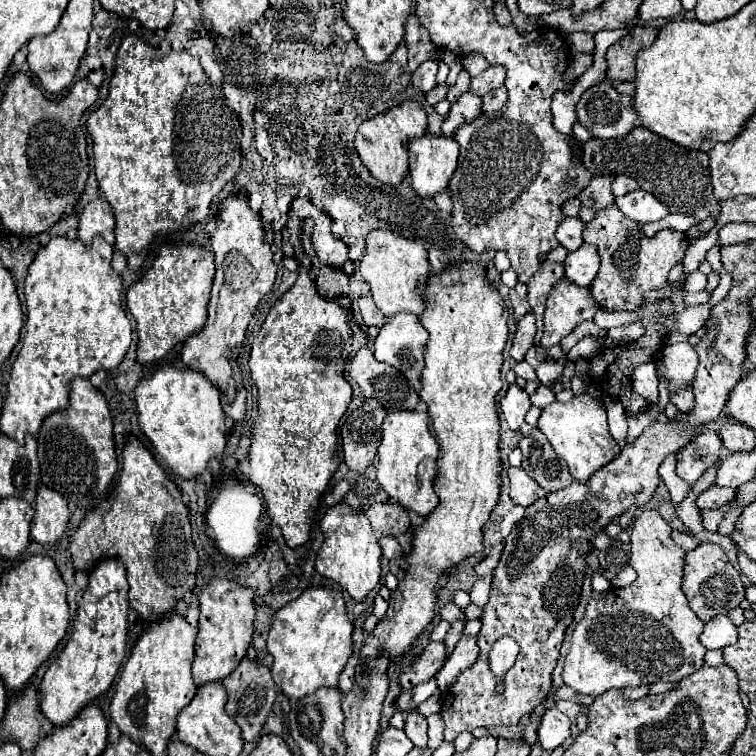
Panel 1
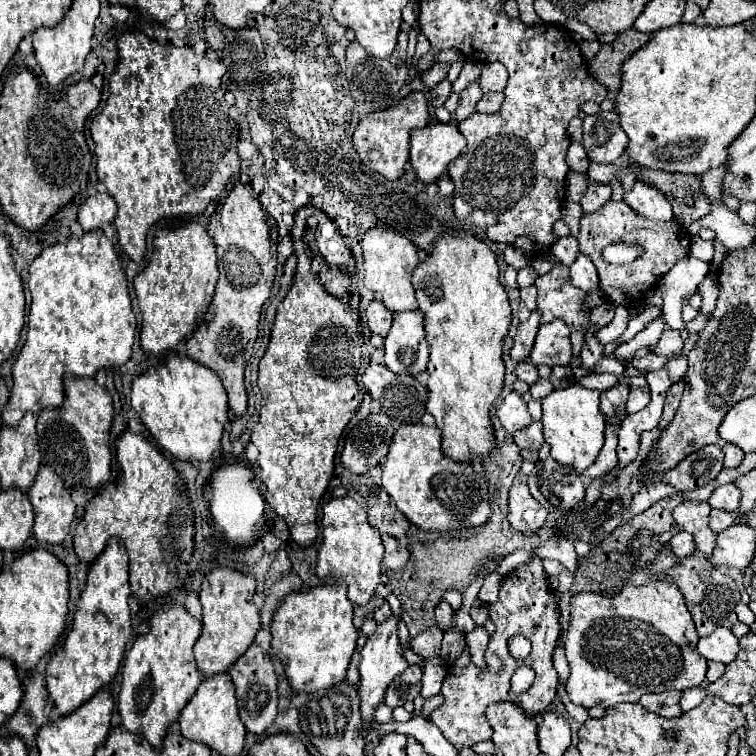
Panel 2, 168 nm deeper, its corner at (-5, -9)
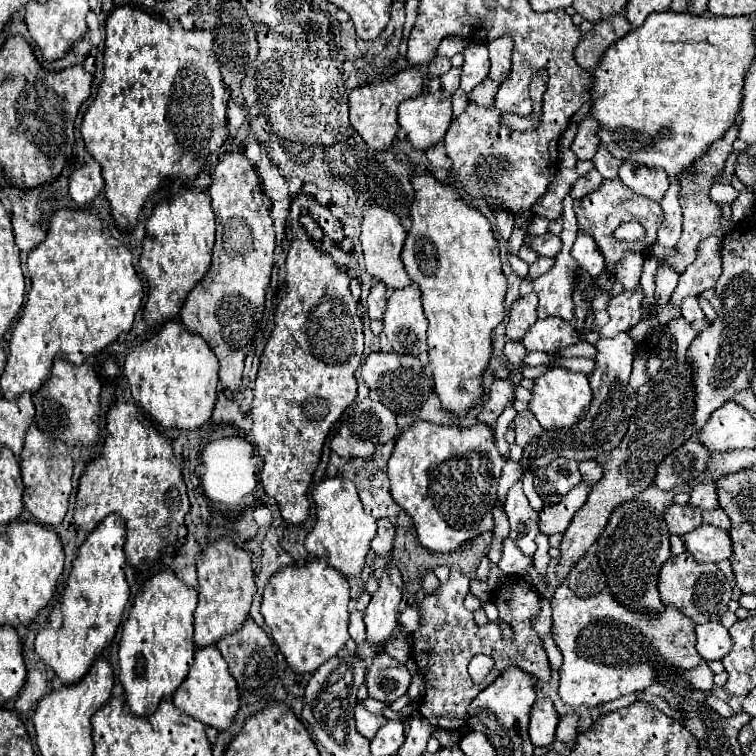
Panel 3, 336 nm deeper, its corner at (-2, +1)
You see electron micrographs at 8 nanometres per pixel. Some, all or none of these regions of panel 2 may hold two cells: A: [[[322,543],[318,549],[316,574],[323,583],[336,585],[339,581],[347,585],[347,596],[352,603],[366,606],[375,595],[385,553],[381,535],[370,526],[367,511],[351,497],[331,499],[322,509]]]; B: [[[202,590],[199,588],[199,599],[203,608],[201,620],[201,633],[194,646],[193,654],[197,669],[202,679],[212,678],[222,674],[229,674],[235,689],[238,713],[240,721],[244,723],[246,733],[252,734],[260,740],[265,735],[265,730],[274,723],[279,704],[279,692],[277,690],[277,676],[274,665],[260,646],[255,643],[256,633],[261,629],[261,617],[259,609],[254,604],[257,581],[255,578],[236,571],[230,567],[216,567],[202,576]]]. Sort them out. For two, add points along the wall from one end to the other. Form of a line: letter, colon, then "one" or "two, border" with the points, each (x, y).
A: one
B: two, border (254, 643), (229, 667), (227, 673)

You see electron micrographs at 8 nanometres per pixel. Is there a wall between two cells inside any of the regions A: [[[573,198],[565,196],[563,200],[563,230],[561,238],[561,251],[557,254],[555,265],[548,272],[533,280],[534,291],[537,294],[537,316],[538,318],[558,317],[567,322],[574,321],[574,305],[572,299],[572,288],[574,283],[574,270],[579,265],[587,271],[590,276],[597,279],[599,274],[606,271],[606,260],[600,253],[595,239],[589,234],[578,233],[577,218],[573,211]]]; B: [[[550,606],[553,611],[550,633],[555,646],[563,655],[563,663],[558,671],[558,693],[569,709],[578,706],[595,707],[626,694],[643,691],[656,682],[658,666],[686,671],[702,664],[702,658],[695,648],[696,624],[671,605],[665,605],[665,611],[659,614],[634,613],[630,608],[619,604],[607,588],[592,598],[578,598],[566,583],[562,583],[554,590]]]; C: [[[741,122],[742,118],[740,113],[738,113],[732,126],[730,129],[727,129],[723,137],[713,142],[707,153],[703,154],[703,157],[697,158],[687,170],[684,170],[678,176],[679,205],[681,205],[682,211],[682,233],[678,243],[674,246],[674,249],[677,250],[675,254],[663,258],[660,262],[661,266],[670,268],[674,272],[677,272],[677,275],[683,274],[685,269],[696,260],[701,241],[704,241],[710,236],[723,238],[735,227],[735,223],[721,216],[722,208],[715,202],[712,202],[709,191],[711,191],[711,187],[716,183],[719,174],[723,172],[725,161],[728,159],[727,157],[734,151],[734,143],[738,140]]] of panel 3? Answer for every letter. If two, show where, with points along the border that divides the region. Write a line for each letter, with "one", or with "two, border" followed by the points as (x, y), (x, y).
A: two, border (578, 233), (570, 248), (570, 255), (578, 264)
B: one
C: one

